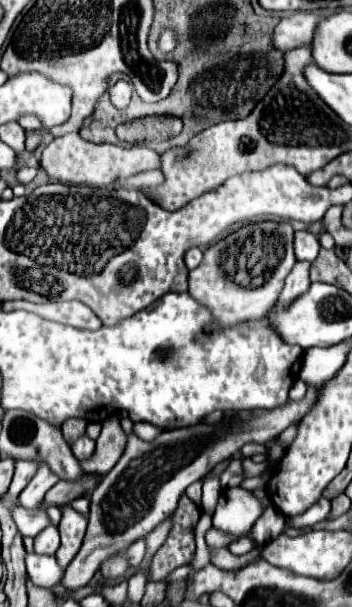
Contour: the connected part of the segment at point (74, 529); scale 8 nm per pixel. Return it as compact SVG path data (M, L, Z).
M70 505L64 507L62 511L62 521L58 525L60 529L60 547L56 551L56 561L60 563L62 569L68 567L68 563L76 557L80 545L82 545L82 539L84 539L84 533L86 533L86 523L88 519L82 517L80 513L76 513Z

